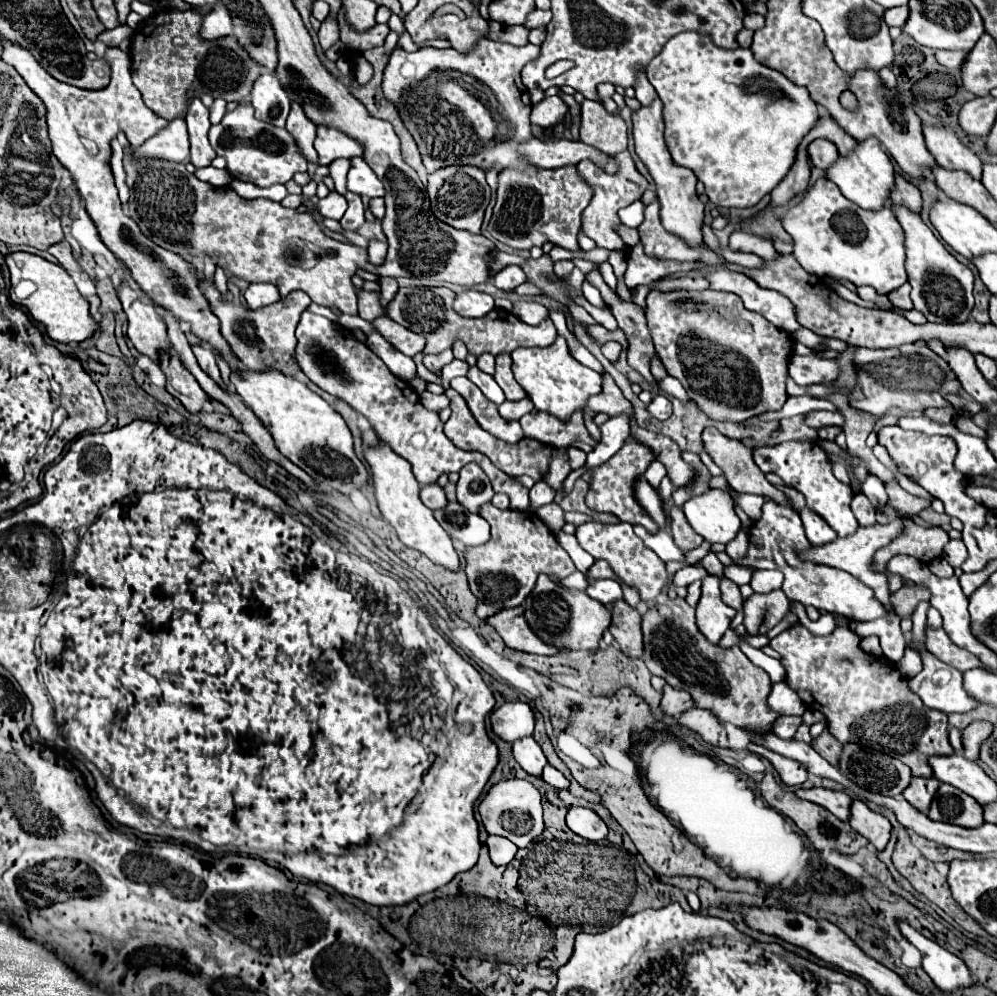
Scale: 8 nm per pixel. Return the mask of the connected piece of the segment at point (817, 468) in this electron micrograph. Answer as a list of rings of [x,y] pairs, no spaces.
[[[785,441],[781,445],[773,445],[773,447],[769,447],[769,445],[757,447],[753,451],[753,459],[761,471],[775,471],[785,481],[785,485],[799,489],[807,497],[807,507],[813,509],[817,515],[821,515],[831,525],[831,529],[835,529],[835,533],[839,537],[849,537],[851,533],[855,533],[859,523],[851,515],[853,511],[849,509],[849,503],[855,495],[853,487],[841,483],[833,475],[833,463],[819,445],[809,443],[809,441]]]

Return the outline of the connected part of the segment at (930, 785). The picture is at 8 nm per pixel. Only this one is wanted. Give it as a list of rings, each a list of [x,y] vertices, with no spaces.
[[[915,777],[911,785],[903,791],[903,797],[921,813],[927,813],[935,791],[939,789],[939,781],[935,779],[919,779]]]

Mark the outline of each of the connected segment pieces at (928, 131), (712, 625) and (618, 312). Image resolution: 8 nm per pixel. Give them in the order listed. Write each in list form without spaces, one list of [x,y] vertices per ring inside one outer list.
[[[923,125],[923,135],[927,141],[927,149],[937,159],[937,163],[943,165],[943,169],[963,169],[965,173],[971,173],[971,177],[981,179],[981,159],[971,149],[967,149],[949,127],[937,129]]]
[[[705,577],[703,579],[703,595],[697,603],[697,627],[699,631],[711,641],[719,643],[723,633],[729,629],[735,609],[725,605],[719,597],[719,577]]]
[[[599,269],[589,271],[587,281],[595,285],[601,291],[601,297],[607,305],[611,305],[611,313],[615,315],[619,329],[627,335],[627,363],[637,370],[645,379],[649,379],[651,385],[657,385],[657,381],[651,377],[651,358],[655,355],[655,347],[651,341],[651,333],[647,329],[645,311],[633,303],[623,301],[605,281]]]

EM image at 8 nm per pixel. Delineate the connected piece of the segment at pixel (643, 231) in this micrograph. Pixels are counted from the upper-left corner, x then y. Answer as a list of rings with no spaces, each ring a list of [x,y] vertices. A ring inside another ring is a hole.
[[[651,203],[645,209],[645,221],[637,227],[641,243],[645,247],[645,253],[649,257],[659,259],[675,259],[675,261],[705,261],[709,265],[719,263],[717,255],[707,247],[691,247],[673,233],[665,231],[659,221],[659,203]]]

